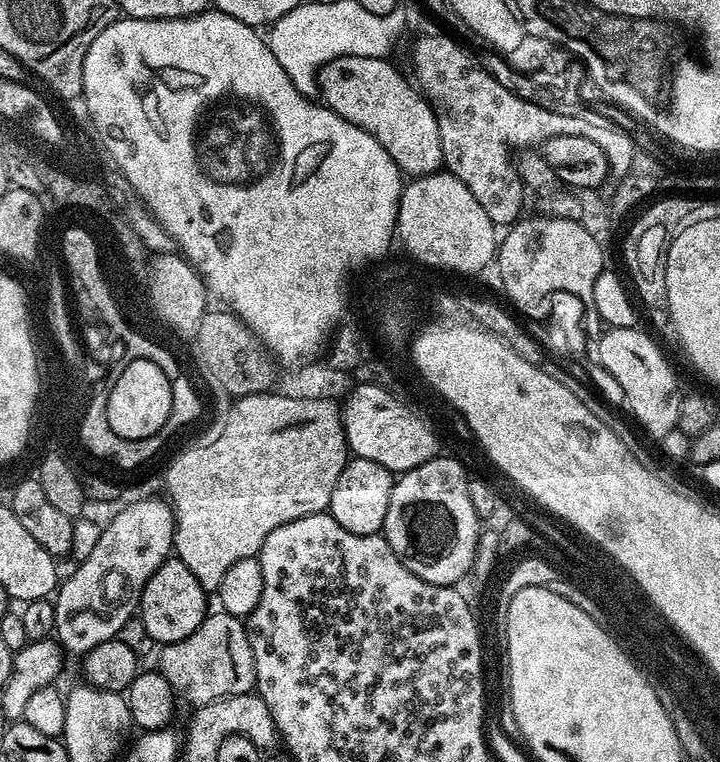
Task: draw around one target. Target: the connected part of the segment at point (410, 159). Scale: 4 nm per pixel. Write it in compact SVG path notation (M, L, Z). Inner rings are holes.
M336 57L333 61L326 62L316 74L319 99L330 110L346 118L346 122L354 122L354 126L373 136L382 146L382 150L390 154L390 158L400 167L405 177L428 176L432 172L441 171L444 159L437 109L425 99L421 89L410 80L408 82L391 62L391 59L378 57Z

